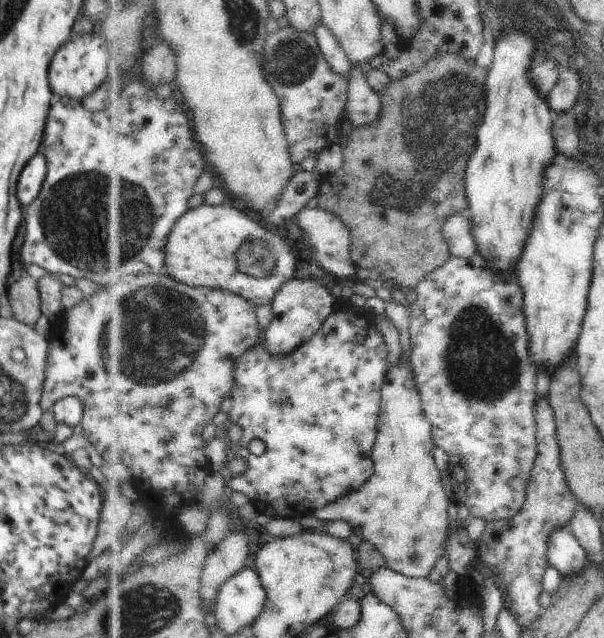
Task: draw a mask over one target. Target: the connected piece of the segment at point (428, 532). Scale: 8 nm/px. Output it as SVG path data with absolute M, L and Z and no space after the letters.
M400 358L398 365L388 370L387 382L383 390L382 412L380 415L380 435L375 446L375 475L361 491L349 493L349 497L341 497L329 507L316 511L319 519L325 521L347 520L359 537L371 541L379 547L387 560L386 566L399 573L417 578L428 578L441 557L447 553L450 543L450 507L454 499L449 498L443 473L437 467L435 451L437 451L436 436L433 433L433 423L423 407L423 395L414 372L414 366L405 363Z

